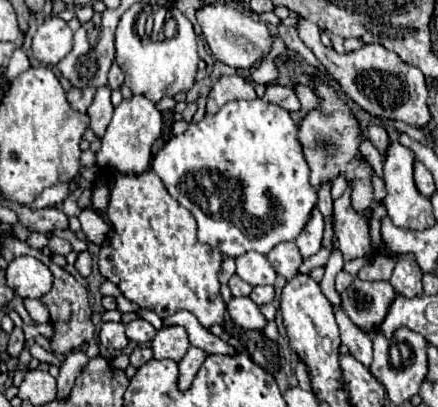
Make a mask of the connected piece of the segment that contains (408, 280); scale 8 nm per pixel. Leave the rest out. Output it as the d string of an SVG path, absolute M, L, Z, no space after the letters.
M402 254L396 258L396 268L390 278L396 292L402 292L404 296L418 296L422 294L422 270L416 264L416 258L412 254Z

